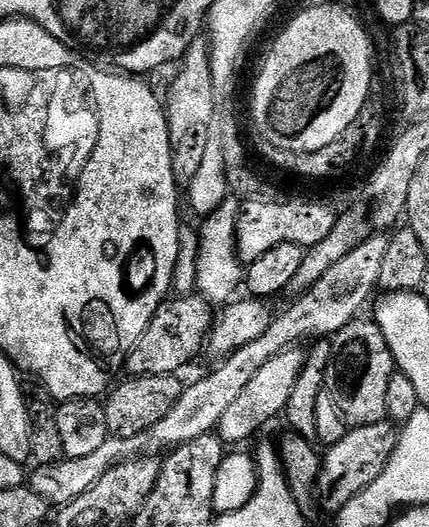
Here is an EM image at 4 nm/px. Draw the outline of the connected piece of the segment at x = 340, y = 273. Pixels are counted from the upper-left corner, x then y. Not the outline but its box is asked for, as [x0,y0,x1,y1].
[30,233,389,505]

